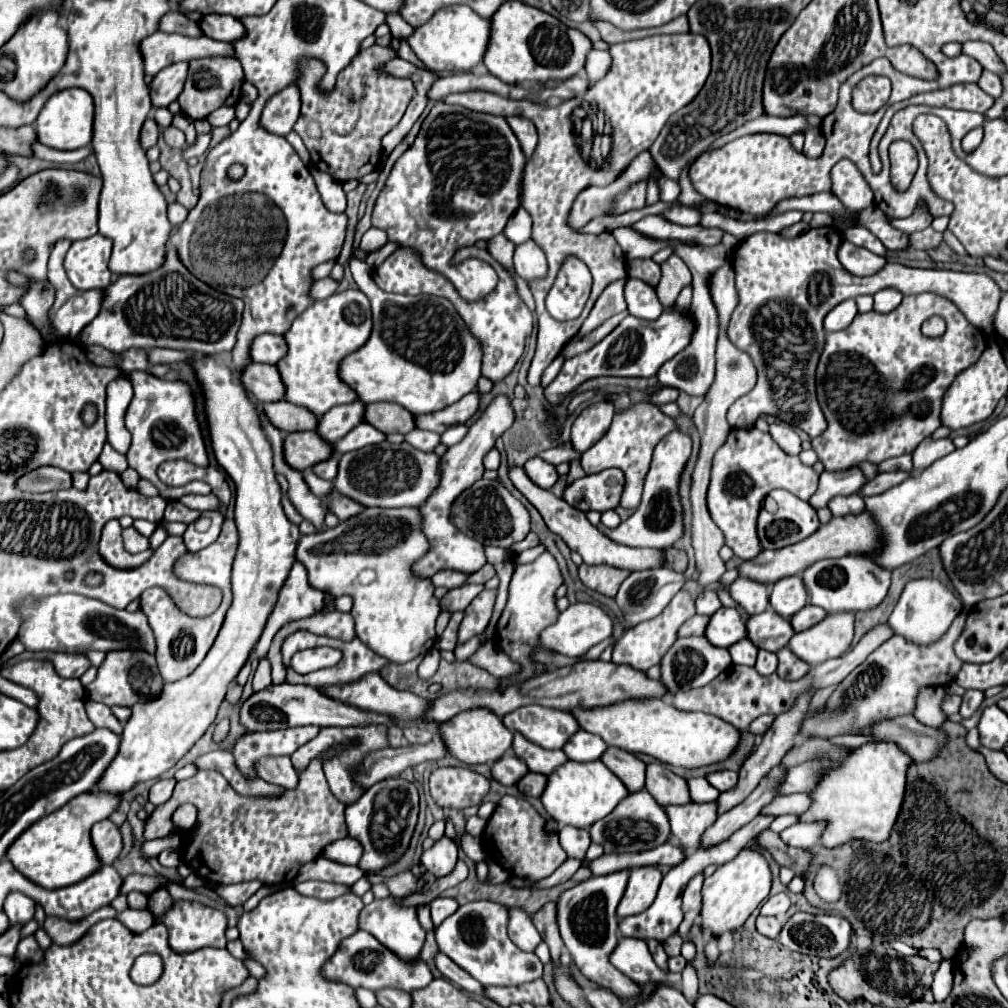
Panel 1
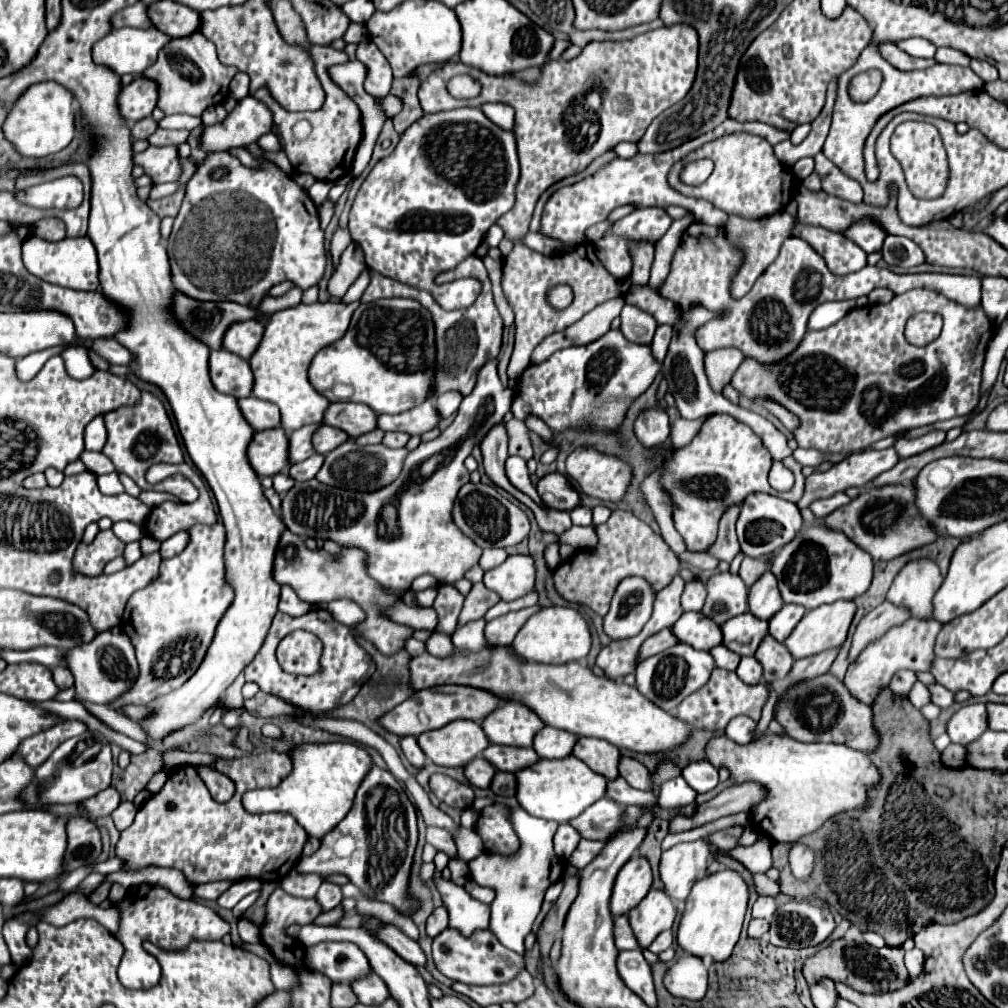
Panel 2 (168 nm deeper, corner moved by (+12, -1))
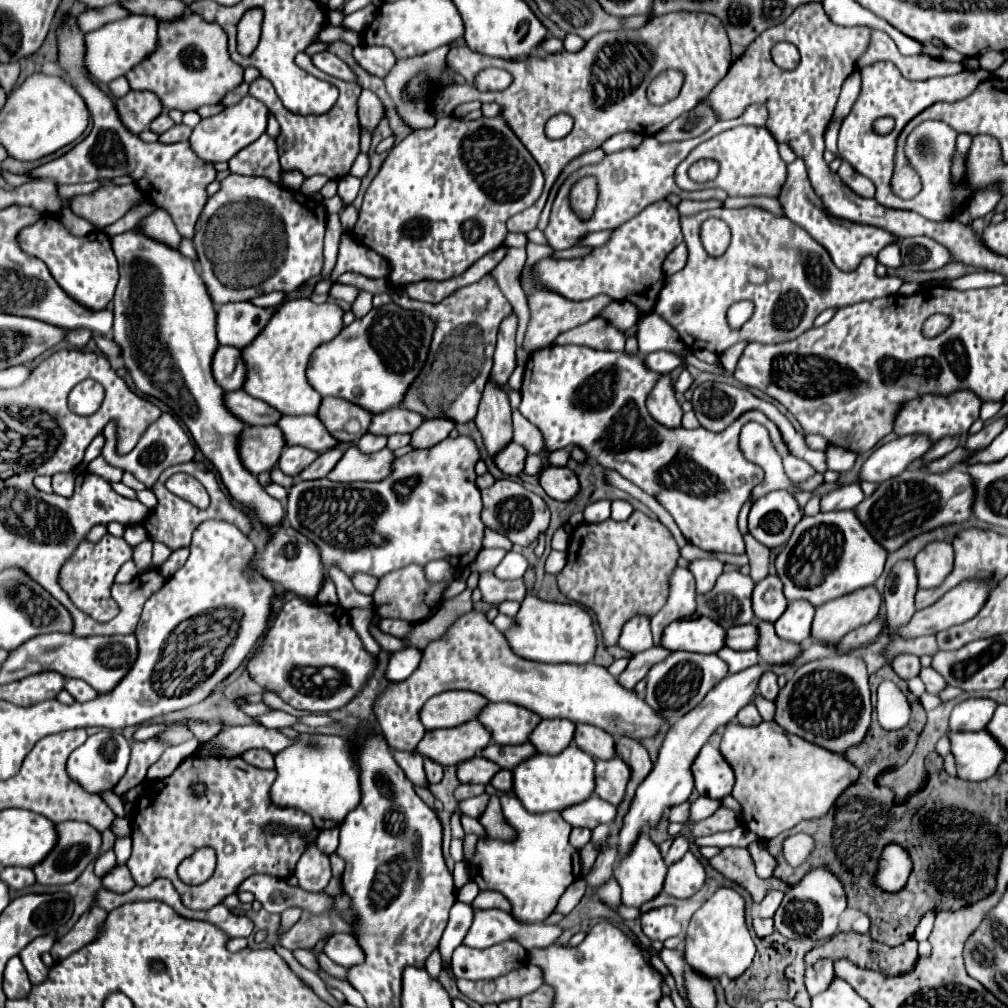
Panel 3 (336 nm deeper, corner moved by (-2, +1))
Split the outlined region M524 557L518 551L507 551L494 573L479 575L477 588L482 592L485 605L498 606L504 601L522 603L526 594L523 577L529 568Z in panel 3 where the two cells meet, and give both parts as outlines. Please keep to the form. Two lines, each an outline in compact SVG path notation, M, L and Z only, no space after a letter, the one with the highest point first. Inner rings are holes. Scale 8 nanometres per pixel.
M507 551L500 564L494 569L494 575L499 580L523 579L527 568L529 568L529 562L524 557L518 551Z
M494 573L479 575L478 586L482 592L482 599L488 607L498 606L504 601L516 601L522 603L526 589L523 579L499 580Z

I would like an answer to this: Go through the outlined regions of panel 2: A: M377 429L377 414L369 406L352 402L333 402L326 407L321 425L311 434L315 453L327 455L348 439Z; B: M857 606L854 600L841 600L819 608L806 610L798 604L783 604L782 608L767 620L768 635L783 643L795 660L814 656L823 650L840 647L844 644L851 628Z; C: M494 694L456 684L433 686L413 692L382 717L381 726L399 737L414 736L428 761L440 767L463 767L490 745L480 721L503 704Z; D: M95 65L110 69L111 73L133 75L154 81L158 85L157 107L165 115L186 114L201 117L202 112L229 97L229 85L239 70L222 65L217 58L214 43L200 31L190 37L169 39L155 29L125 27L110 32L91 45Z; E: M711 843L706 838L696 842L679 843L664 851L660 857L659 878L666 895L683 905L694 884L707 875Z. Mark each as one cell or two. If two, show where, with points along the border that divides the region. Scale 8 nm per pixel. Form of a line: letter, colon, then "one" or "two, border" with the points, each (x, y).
A: two, border (321, 424), (339, 428), (349, 438)
B: two, border (807, 610), (794, 627), (783, 643)
C: two, border (478, 722), (465, 718), (454, 719), (441, 727), (424, 731), (416, 737)
D: two, border (169, 39), (157, 52), (157, 57), (153, 62), (137, 75)
E: one

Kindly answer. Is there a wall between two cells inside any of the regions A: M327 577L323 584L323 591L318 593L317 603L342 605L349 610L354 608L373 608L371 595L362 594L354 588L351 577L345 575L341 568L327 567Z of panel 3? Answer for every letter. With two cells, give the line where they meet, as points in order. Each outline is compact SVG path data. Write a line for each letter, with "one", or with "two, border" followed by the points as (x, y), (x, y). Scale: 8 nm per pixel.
A: two, border (327, 577), (330, 578), (335, 587), (339, 604)

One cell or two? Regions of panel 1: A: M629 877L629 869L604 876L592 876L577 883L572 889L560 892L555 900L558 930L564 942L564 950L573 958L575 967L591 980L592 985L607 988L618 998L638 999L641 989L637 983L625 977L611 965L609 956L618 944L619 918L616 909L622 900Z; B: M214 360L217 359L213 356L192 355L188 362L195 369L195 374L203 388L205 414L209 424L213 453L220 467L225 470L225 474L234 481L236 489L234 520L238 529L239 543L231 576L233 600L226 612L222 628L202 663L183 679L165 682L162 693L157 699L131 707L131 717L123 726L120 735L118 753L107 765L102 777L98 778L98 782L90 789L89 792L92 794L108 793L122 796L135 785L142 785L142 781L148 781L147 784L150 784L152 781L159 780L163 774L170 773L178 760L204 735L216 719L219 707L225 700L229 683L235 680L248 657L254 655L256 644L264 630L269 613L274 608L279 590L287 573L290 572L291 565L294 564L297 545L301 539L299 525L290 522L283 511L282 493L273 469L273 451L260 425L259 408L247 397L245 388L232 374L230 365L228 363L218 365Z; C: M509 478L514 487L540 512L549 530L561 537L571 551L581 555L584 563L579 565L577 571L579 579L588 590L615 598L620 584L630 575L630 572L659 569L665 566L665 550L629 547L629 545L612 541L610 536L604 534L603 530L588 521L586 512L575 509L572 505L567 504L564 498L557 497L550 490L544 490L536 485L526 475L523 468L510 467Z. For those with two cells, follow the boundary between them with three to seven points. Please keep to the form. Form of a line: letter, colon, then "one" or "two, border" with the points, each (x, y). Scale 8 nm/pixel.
A: one
B: one
C: two, border (583, 563), (604, 563), (630, 571)

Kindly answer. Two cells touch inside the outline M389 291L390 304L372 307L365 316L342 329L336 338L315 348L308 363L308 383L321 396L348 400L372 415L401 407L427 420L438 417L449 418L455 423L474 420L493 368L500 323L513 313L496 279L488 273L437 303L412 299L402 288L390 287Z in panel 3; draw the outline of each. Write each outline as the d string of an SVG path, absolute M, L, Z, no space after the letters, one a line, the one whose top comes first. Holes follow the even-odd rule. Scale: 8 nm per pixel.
M488 273L478 282L458 288L437 303L412 299L402 288L390 287L389 291L392 302L407 310L427 314L436 324L428 359L405 393L401 408L421 414L427 420L438 417L449 418L455 423L474 420L493 368L500 323L513 313L512 305L497 287L496 279Z
M395 302L384 304L380 308L372 307L365 316L357 318L342 329L336 338L315 348L308 363L308 383L321 396L348 400L372 415L401 407L409 386L416 381L421 368L425 366L435 329L436 324L430 316L416 310L407 310Z

